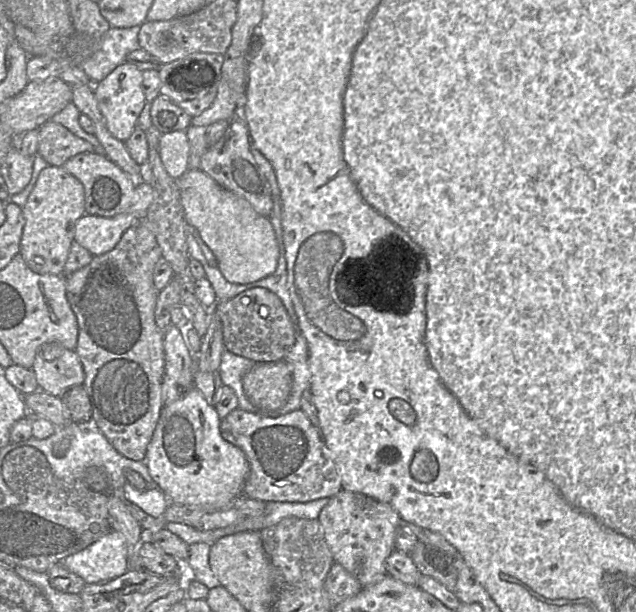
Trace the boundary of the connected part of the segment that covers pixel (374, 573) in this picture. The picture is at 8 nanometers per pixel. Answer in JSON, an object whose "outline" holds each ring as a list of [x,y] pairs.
{"outline":[[[341,489],[329,498],[318,519],[334,562],[351,573],[362,587],[371,586],[388,574],[386,559],[396,549],[396,531],[401,526],[399,514],[389,504]]]}

